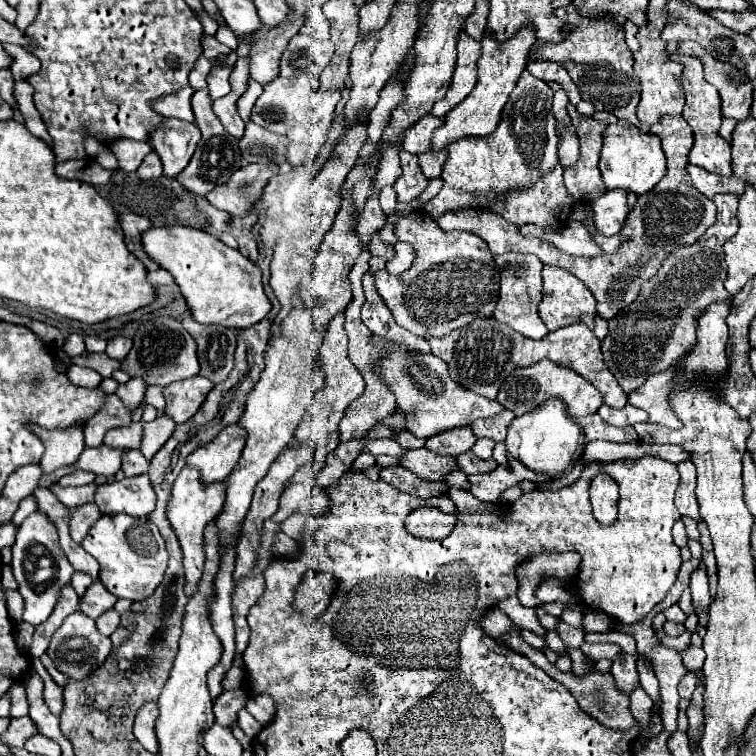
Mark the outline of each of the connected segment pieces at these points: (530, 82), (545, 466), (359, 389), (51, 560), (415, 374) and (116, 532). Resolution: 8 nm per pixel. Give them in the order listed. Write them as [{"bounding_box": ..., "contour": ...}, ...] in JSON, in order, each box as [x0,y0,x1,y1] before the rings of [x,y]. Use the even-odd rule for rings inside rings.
[{"bounding_box":[424,71,558,217],"contour":[[[528,71],[522,73],[516,89],[502,109],[502,119],[488,139],[456,141],[448,147],[448,161],[442,169],[444,185],[440,193],[424,205],[424,213],[440,217],[454,209],[484,207],[500,201],[504,193],[532,187],[558,163],[558,135],[552,117],[552,95],[548,85]]]},{"bounding_box":[506,397,584,479],"contour":[[[554,397],[554,399],[544,401],[530,413],[516,417],[510,423],[508,437],[506,437],[506,451],[510,457],[520,461],[530,471],[542,473],[550,479],[558,479],[566,471],[570,471],[574,463],[580,459],[582,443],[584,443],[584,433],[580,425],[568,415],[564,401]]]},{"bounding_box":[290,311,364,485],"contour":[[[344,311],[338,313],[326,331],[324,343],[320,347],[320,357],[322,357],[322,369],[326,373],[326,381],[324,387],[320,391],[316,391],[312,405],[306,409],[298,429],[296,429],[296,443],[314,443],[316,445],[316,453],[312,463],[308,463],[306,467],[298,469],[296,475],[290,479],[290,483],[306,483],[306,485],[314,485],[316,483],[316,475],[320,473],[320,469],[324,467],[326,455],[332,453],[338,447],[338,423],[344,417],[346,407],[364,393],[364,379],[360,377],[358,369],[352,365],[352,361],[348,359],[348,337],[344,331]]]},{"bounding_box":[12,511,74,627],"contour":[[[42,511],[30,513],[26,517],[26,521],[20,525],[16,543],[12,547],[12,569],[14,569],[14,577],[18,581],[18,591],[26,601],[22,619],[36,627],[48,619],[48,615],[52,613],[52,609],[56,605],[56,597],[58,597],[60,589],[70,581],[70,577],[74,573],[72,565],[68,565],[68,559],[64,557],[64,551],[60,549],[56,525],[50,519],[46,519],[46,515]],[[40,573],[46,573],[46,577],[40,577]]]},{"bounding_box":[384,349,504,439],"contour":[[[392,349],[392,357],[384,361],[384,379],[388,381],[388,387],[392,387],[392,393],[396,395],[398,409],[406,415],[406,427],[416,437],[428,439],[436,433],[454,427],[466,427],[476,419],[492,417],[504,411],[504,407],[498,401],[480,397],[460,387],[456,381],[452,381],[444,361],[440,361],[432,353],[430,355],[412,353],[412,357],[404,357],[404,353],[396,353],[396,349]]]},{"bounding_box":[82,513,168,601],"contour":[[[126,513],[102,515],[84,537],[82,547],[100,563],[100,581],[106,589],[130,601],[148,599],[162,583],[168,565],[164,537],[148,517],[130,517]]]}]

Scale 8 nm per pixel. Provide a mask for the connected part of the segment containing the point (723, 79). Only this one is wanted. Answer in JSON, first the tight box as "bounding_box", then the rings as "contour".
{"bounding_box":[678,41,752,121],"contour":[[[696,41],[680,43],[678,51],[686,53],[686,55],[692,55],[692,57],[698,57],[702,61],[706,81],[712,83],[714,87],[718,87],[718,91],[720,91],[724,117],[744,121],[750,115],[752,85],[748,81],[748,75],[742,69],[712,57]]]}

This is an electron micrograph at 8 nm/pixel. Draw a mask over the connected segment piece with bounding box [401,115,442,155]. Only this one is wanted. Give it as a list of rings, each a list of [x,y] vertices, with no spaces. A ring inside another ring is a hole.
[[[426,115],[424,119],[420,119],[420,123],[416,123],[405,132],[402,148],[416,155],[429,151],[432,131],[438,129],[440,125],[442,125],[442,119]]]

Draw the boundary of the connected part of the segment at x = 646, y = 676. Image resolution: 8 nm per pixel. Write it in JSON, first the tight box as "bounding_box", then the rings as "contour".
{"bounding_box":[638,655,660,701],"contour":[[[642,655],[638,657],[638,675],[640,675],[640,687],[652,697],[652,701],[656,701],[656,697],[660,697],[658,679]]]}

